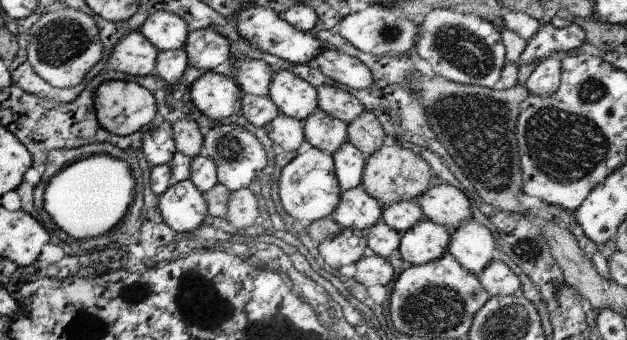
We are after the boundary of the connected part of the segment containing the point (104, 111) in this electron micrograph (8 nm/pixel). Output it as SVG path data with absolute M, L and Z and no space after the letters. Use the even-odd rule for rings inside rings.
M106 81L97 88L94 102L101 127L118 136L128 136L143 130L156 119L157 104L154 95L136 81Z

